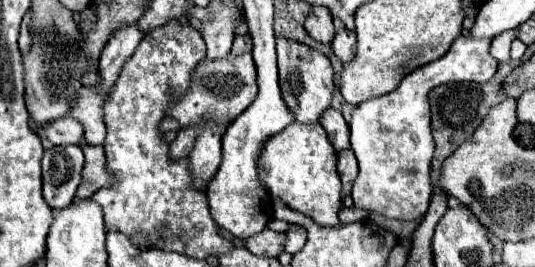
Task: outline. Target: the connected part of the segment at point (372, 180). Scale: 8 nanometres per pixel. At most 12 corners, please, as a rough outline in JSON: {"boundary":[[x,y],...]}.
{"boundary":[[461,35],[349,123],[355,209],[401,221],[433,191],[427,95],[489,81],[491,39]]}

